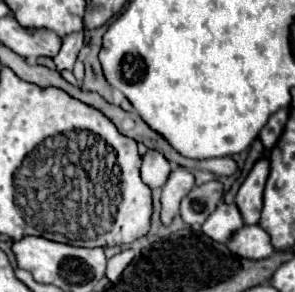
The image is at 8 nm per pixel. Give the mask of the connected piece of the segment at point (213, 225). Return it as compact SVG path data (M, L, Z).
M219 204L213 214L203 222L203 232L215 242L227 242L235 230L243 226L243 216L235 204Z

